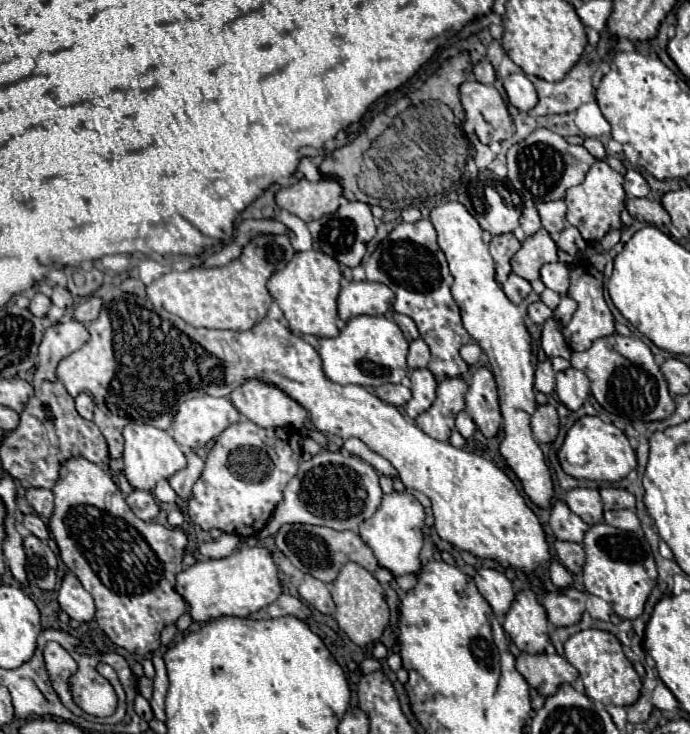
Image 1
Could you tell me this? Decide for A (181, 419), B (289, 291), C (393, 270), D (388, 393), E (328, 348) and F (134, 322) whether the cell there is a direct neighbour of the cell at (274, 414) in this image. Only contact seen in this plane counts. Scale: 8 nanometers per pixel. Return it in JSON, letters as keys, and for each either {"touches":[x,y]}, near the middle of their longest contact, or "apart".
{"A":{"touches":[236,408]},"B":"apart","C":"apart","D":"apart","E":"apart","F":{"touches":[280,391]}}

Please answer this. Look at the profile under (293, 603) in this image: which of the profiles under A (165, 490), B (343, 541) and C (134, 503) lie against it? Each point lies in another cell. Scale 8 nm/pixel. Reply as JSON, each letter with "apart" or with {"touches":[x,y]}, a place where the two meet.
{"A":"apart","B":"apart","C":"apart"}

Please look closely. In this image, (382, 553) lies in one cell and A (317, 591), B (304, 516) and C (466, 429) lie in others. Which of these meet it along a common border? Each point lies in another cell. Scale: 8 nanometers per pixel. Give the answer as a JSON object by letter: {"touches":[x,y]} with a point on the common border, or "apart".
{"A":"apart","B":{"touches":[372,514]},"C":"apart"}

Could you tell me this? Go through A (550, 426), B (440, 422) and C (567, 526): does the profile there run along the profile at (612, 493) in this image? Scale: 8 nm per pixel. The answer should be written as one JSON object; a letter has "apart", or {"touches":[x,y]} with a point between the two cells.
{"A":"apart","B":"apart","C":"apart"}

